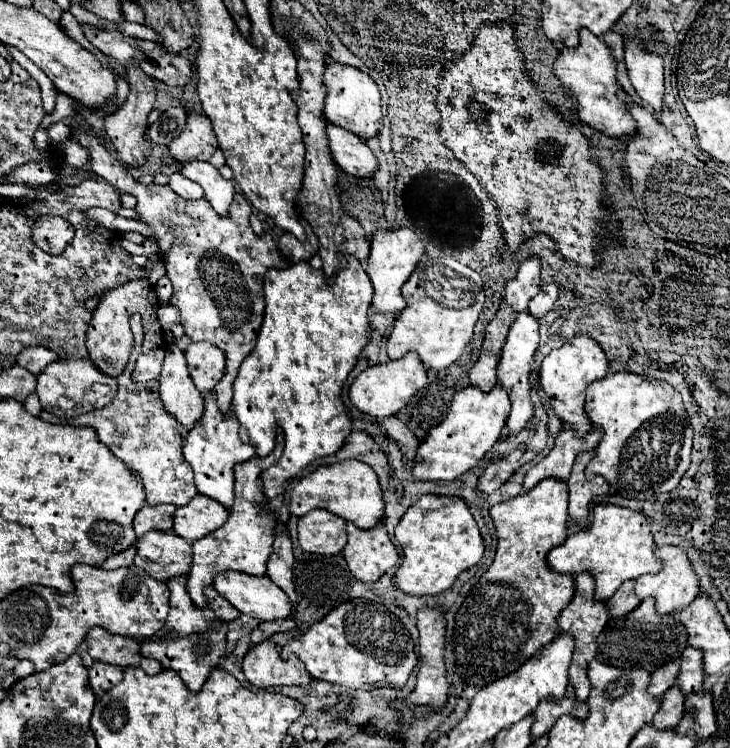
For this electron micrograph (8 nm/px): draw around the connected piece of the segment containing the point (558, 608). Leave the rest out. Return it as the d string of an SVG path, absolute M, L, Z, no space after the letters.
M545 479L531 491L517 495L505 503L497 503L489 509L489 515L495 525L497 533L497 553L491 567L481 575L479 583L467 593L465 601L461 603L455 615L455 639L453 639L453 653L455 653L455 673L463 681L477 681L467 683L473 687L483 687L489 681L497 681L509 673L515 673L523 665L523 661L531 659L541 647L555 639L555 619L565 609L575 593L573 577L557 575L545 565L547 553L561 545L567 539L567 485L555 479Z

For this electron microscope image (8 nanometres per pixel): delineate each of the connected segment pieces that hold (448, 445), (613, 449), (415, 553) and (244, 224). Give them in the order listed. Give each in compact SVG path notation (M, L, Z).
M471 385L461 389L451 401L447 419L441 425L433 427L417 447L417 455L413 459L413 469L411 469L413 479L453 481L465 475L467 471L471 471L473 467L477 467L477 463L499 439L509 409L511 409L511 401L501 387L493 387L489 393L483 393L481 389L475 389Z
M613 373L587 387L587 417L603 437L585 477L601 475L623 499L647 501L657 493L673 491L691 463L693 429L681 395L661 381L647 381L633 373Z
M423 495L417 505L411 505L407 513L401 517L399 525L395 527L395 539L403 547L403 565L391 579L391 585L405 595L441 595L451 589L457 575L473 567L483 555L483 539L479 535L477 523L469 513L469 507L459 497L441 497L441 495Z
M77 115L71 117L71 131L79 135L83 147L91 153L93 171L111 183L117 191L129 193L137 199L137 215L141 223L151 227L153 241L159 247L159 257L167 269L167 277L173 283L171 305L181 311L181 325L191 341L209 341L221 347L227 355L225 377L215 385L217 405L223 413L231 411L233 381L239 373L241 361L251 353L257 331L263 321L263 275L267 269L291 267L291 261L283 257L271 235L255 235L249 225L251 205L243 193L235 193L229 215L221 217L207 201L185 201L177 197L167 185L141 185L129 173L129 169L113 159L89 125Z

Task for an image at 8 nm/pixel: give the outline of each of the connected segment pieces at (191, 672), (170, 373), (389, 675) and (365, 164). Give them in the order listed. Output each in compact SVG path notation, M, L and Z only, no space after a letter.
M219 621L219 629L209 629L209 633L195 633L189 637L169 637L169 641L145 641L141 645L141 653L145 657L157 659L165 669L173 669L189 687L189 691L199 691L211 669L219 665L225 653L225 635L227 623Z
M169 345L159 377L159 395L165 409L187 429L203 415L203 395L189 377L187 361L177 345Z
M353 599L339 605L311 629L287 645L307 667L309 675L351 689L403 687L417 665L413 641L405 625L381 603Z
M333 123L327 125L327 137L331 155L341 169L355 177L371 177L377 171L377 159L361 137Z

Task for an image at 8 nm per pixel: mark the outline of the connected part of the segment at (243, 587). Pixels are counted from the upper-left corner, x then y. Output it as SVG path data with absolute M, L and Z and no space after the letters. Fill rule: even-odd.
M225 571L215 577L213 587L239 613L249 617L273 621L291 615L289 597L267 575L249 577L237 571Z

